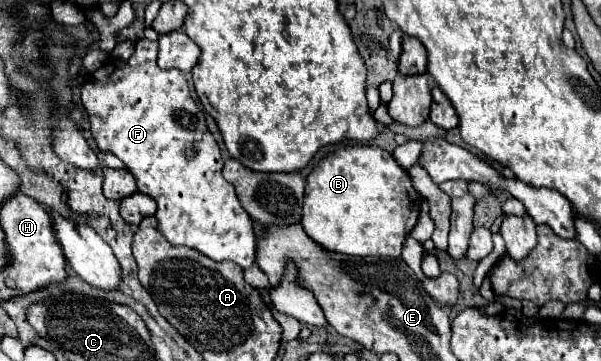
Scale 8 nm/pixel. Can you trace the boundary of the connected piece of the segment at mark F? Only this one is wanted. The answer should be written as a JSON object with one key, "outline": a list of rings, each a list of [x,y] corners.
{"outline":[[[147,38],[137,40],[135,52],[129,60],[113,60],[95,70],[81,86],[81,102],[89,114],[91,134],[101,150],[113,152],[121,158],[131,174],[137,178],[137,188],[157,202],[155,218],[159,230],[175,246],[191,246],[211,260],[231,260],[241,268],[249,268],[255,260],[255,230],[237,200],[235,188],[223,178],[223,160],[213,134],[207,128],[205,116],[191,98],[189,82],[179,70],[161,70],[157,66],[157,42]]]}

